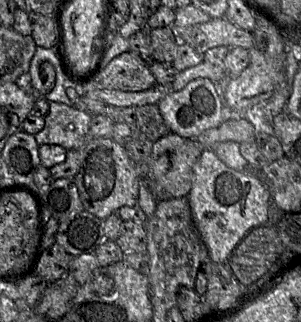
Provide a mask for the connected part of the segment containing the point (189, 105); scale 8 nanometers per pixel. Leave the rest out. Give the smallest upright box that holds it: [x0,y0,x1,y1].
[157,78,224,139]

